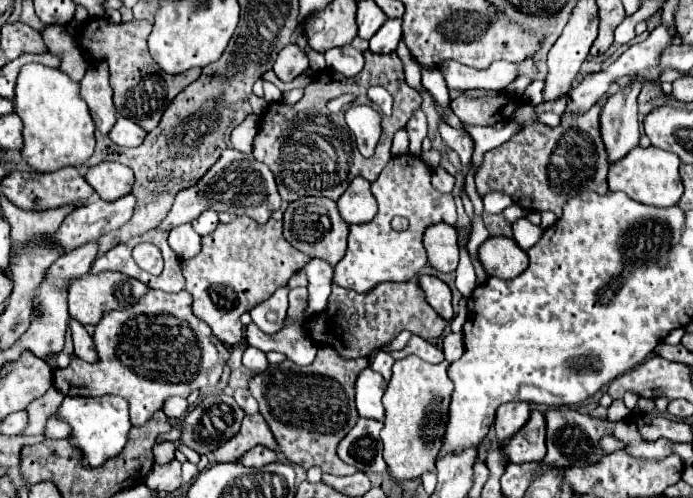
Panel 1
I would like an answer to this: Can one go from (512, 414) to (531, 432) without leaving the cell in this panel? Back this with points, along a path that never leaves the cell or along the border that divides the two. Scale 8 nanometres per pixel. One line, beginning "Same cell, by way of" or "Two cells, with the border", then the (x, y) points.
Two cells, with the border (502, 449), (503, 444), (506, 441), (508, 441), (509, 438), (512, 438), (513, 434), (516, 434), (529, 421), (532, 411)

